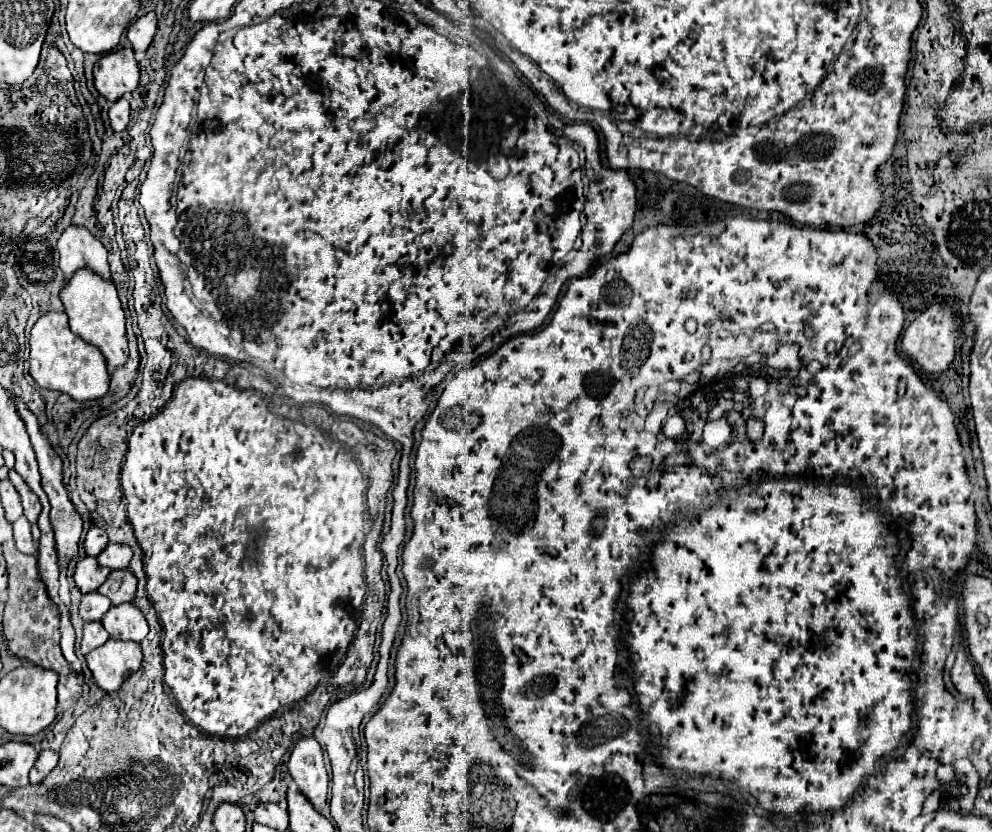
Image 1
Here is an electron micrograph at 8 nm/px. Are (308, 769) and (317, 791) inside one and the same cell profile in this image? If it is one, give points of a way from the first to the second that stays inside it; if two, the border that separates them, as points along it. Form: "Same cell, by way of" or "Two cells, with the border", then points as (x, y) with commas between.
Same cell, by way of (311, 780)

